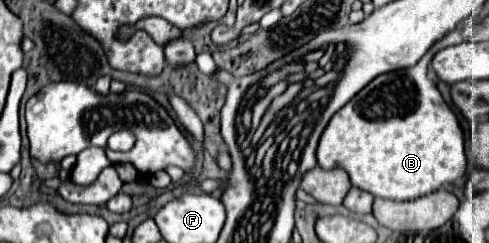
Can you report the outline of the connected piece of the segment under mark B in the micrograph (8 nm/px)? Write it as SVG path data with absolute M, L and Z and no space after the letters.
M419 60L407 70L381 74L379 78L371 80L363 92L351 98L351 102L347 102L347 106L343 106L343 110L331 118L323 138L319 140L319 166L327 170L339 166L347 170L353 186L389 200L415 200L439 190L445 184L457 182L467 170L465 136L455 112L445 104L435 82L429 78L427 66L429 62Z

